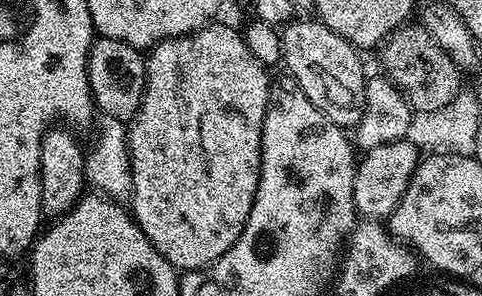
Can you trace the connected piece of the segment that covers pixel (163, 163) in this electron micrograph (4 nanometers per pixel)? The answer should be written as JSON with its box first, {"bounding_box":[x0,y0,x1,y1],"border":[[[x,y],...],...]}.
{"bounding_box":[127,21,273,272],"border":[[[212,21],[191,34],[182,34],[180,38],[167,38],[163,42],[158,42],[146,55],[147,81],[143,84],[143,99],[139,111],[127,126],[127,151],[133,172],[133,188],[129,199],[130,213],[141,228],[141,232],[145,232],[145,236],[153,244],[153,248],[157,248],[157,252],[161,252],[161,256],[165,256],[165,260],[169,260],[169,264],[179,272],[202,270],[212,266],[239,239],[245,228],[245,220],[249,220],[253,200],[257,196],[257,184],[261,172],[261,136],[267,99],[271,96],[273,82],[272,79],[267,79],[268,67],[263,66],[261,60],[253,56],[253,52],[249,52],[242,33],[219,21]]]}

